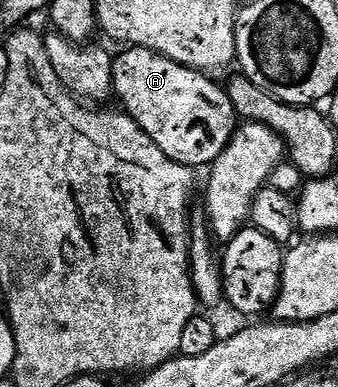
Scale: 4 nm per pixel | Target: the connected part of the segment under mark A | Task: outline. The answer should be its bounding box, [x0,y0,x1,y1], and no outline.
[112,47,238,169]

